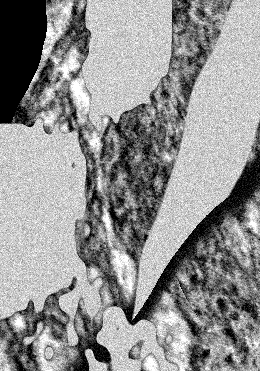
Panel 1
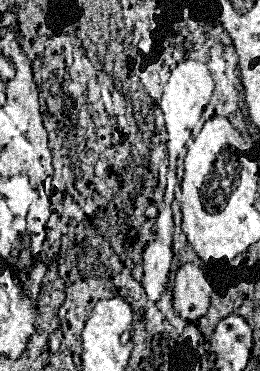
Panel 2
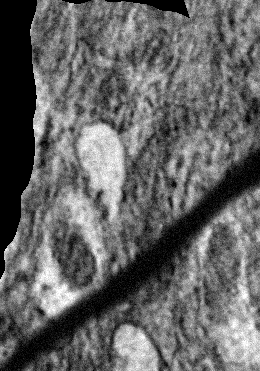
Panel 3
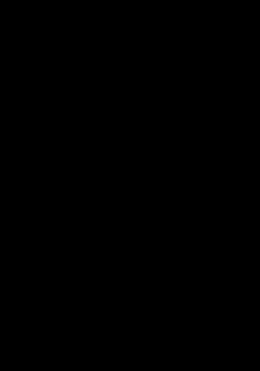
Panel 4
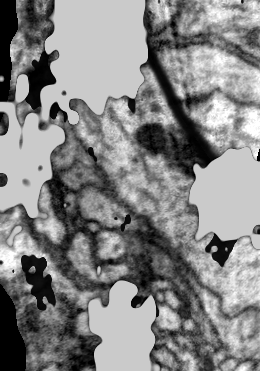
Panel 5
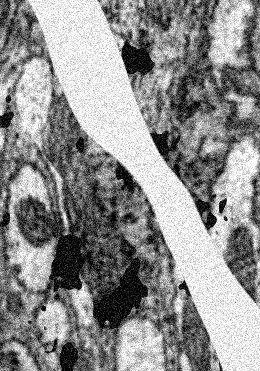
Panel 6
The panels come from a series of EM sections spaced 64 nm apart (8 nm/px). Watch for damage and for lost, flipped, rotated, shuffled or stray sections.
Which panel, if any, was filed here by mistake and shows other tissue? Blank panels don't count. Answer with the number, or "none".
5

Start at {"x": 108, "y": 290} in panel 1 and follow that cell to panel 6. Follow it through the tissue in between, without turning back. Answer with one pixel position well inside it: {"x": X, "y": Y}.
{"x": 53, "y": 325}

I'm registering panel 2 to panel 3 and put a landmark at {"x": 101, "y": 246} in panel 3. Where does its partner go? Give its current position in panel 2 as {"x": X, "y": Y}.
{"x": 190, "y": 177}

